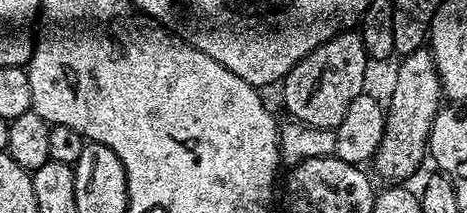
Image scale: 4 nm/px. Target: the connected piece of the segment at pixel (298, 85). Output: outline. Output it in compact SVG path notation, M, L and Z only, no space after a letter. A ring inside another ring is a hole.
M350 29L331 37L319 45L307 57L303 57L293 66L291 73L285 76L285 107L292 118L308 127L318 127L324 131L333 131L343 121L351 101L362 94L363 73L369 61L365 43L356 30Z

